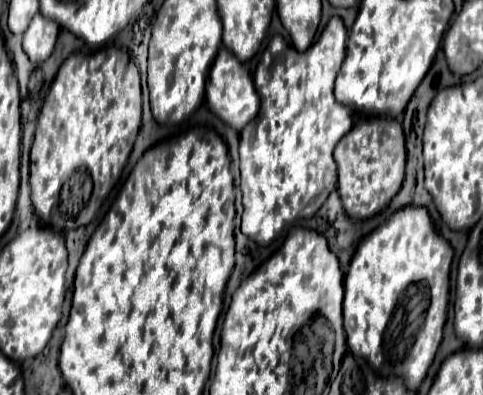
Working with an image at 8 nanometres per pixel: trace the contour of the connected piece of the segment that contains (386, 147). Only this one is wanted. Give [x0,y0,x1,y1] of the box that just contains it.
[335,117,405,219]

